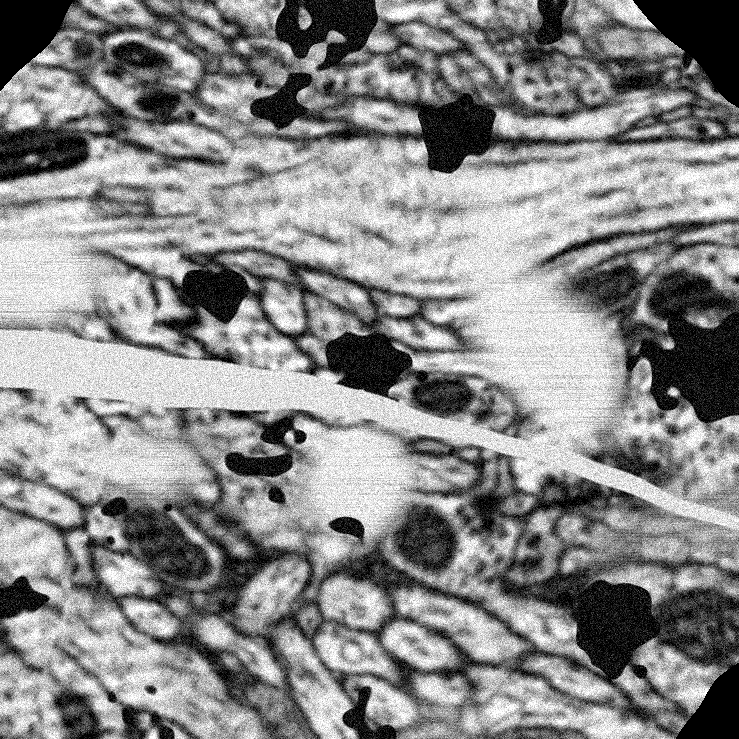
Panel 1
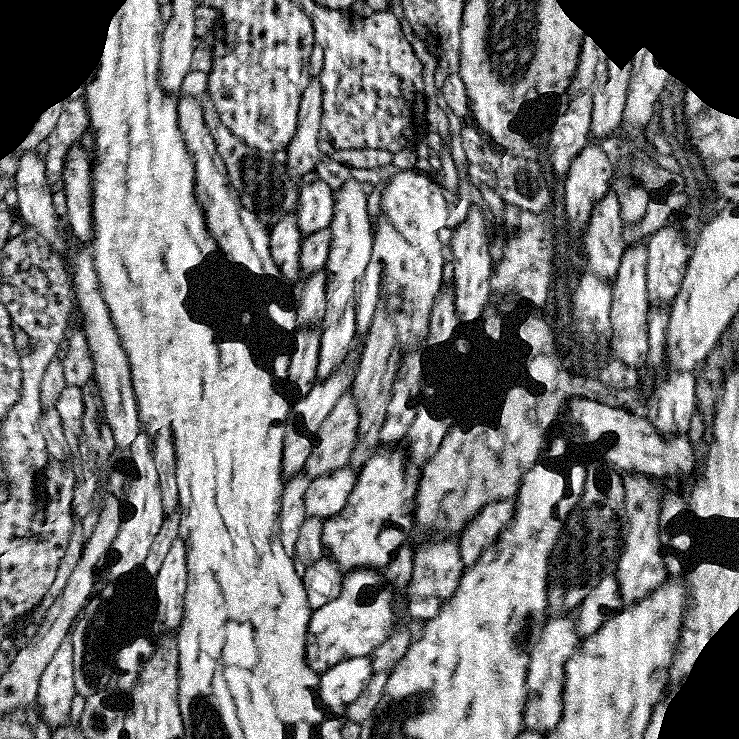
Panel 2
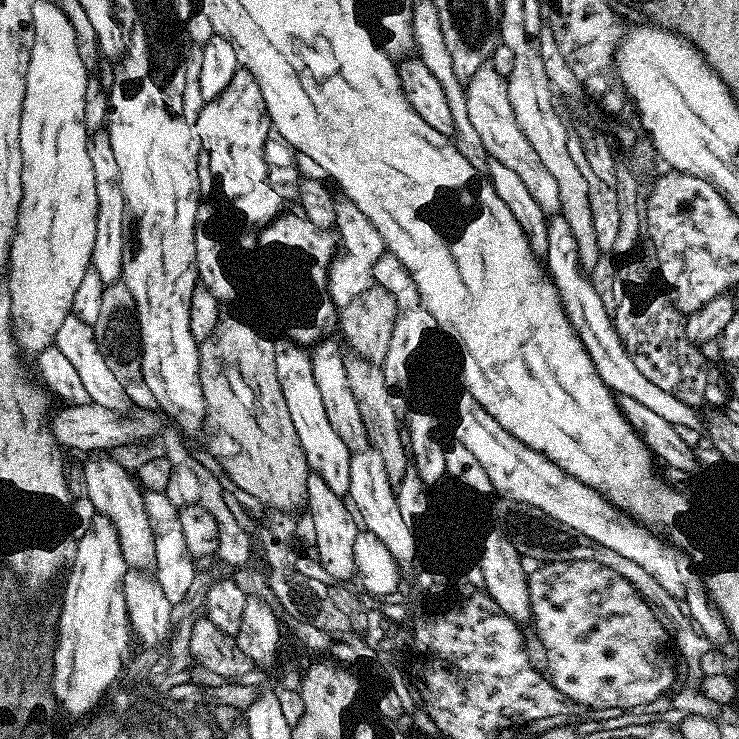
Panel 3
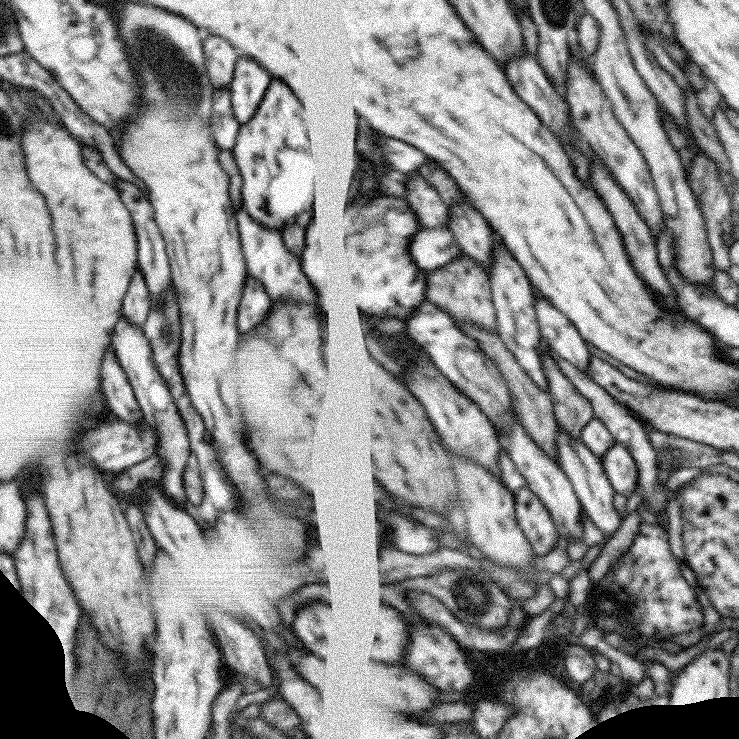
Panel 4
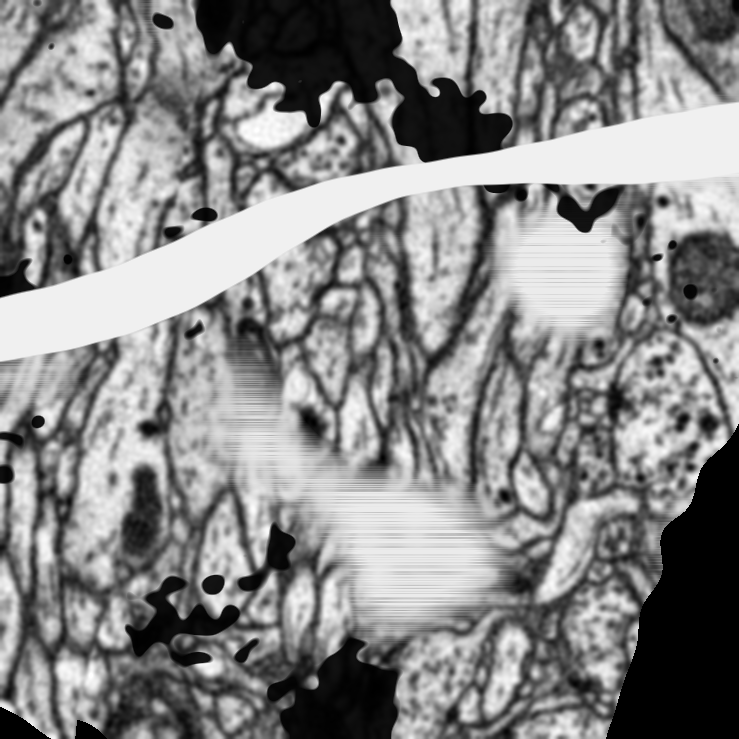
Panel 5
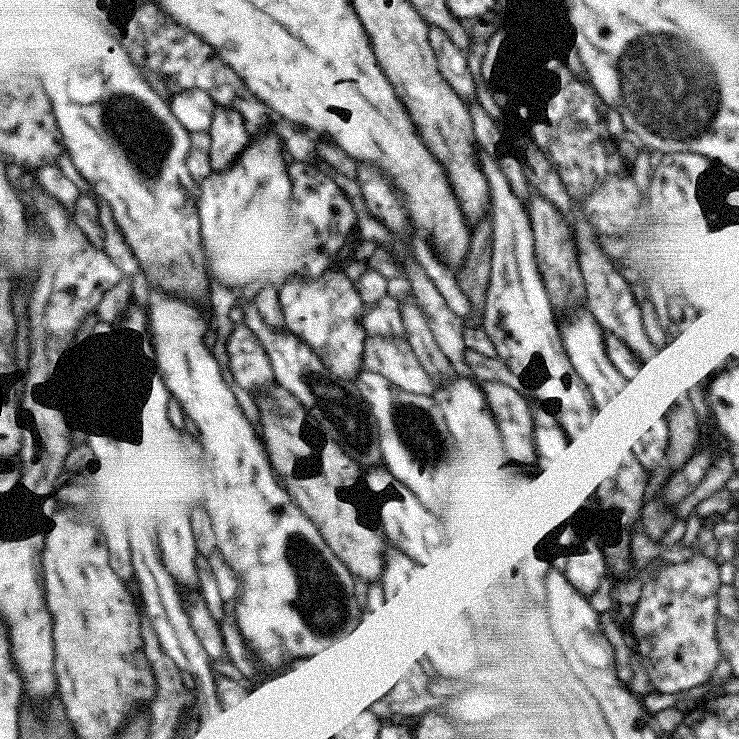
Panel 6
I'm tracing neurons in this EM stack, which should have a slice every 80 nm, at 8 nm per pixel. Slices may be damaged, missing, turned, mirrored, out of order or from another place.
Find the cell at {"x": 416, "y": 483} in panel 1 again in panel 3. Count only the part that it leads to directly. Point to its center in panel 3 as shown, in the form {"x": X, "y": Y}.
{"x": 335, "y": 529}

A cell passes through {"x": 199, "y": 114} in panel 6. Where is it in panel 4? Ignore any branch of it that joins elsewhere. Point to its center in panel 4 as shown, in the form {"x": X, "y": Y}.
{"x": 222, "y": 57}

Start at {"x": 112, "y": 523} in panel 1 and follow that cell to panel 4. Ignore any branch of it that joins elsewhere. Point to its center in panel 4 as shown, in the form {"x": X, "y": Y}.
{"x": 138, "y": 306}

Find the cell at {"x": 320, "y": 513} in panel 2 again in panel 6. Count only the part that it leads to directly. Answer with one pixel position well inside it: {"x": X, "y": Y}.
{"x": 385, "y": 318}

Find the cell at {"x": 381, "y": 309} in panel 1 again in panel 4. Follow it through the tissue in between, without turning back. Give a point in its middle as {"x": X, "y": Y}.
{"x": 557, "y": 331}

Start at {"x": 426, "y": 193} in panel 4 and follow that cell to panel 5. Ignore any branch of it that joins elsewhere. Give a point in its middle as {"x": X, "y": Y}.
{"x": 349, "y": 269}

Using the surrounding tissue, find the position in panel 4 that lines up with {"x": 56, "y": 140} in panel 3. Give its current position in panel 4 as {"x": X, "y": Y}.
{"x": 68, "y": 180}

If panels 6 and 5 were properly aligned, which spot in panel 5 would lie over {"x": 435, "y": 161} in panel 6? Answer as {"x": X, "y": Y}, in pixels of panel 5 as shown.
{"x": 466, "y": 208}

